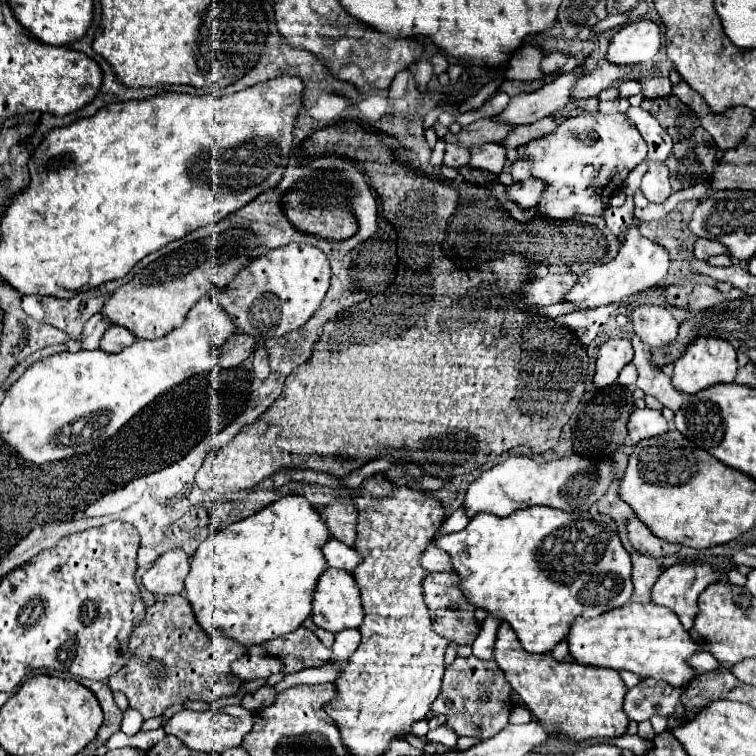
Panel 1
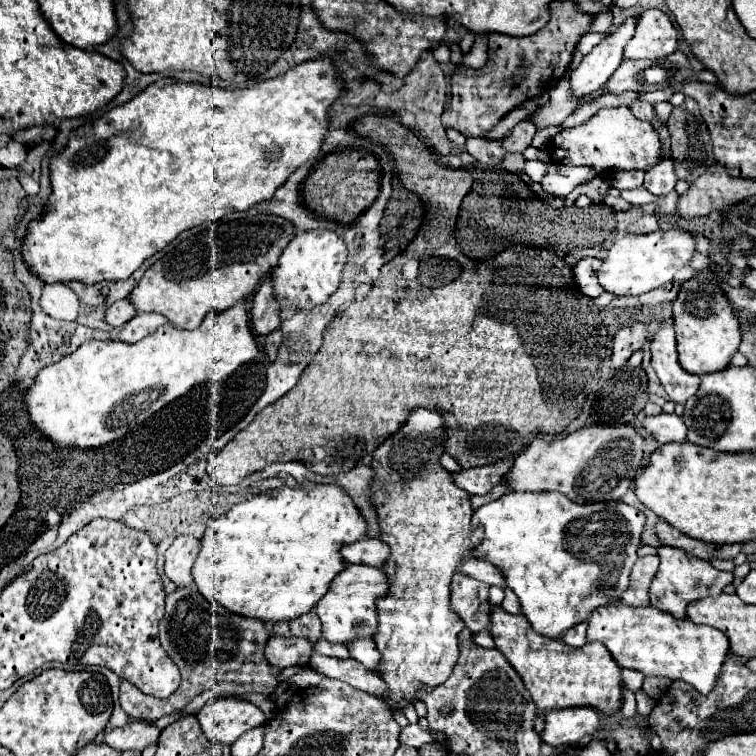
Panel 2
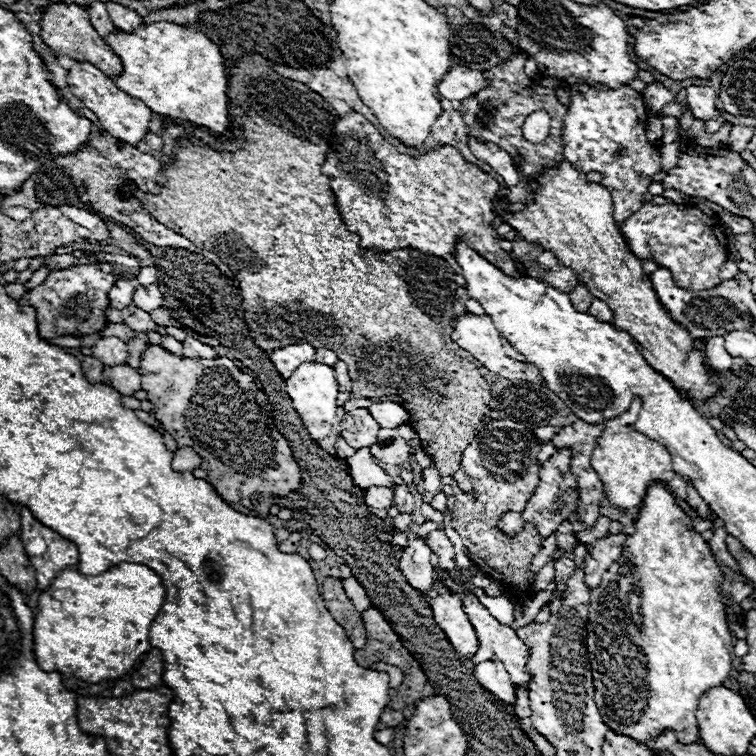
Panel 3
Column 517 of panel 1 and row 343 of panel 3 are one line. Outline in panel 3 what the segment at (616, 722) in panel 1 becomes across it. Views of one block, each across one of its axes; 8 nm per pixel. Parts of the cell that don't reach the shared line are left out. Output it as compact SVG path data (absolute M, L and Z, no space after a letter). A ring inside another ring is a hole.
M562 160L558 166L546 170L540 176L530 178L534 190L538 190L536 200L528 204L524 212L506 214L506 224L510 224L526 242L542 246L554 252L560 264L574 270L590 294L604 300L612 314L614 326L632 334L632 340L642 348L642 354L654 370L662 376L672 378L674 386L692 400L710 398L718 386L712 384L712 376L706 368L704 354L694 348L690 334L674 324L668 312L662 308L652 282L642 276L642 262L628 250L620 228L612 216L612 196L604 186L586 182L586 174L578 172L570 162Z

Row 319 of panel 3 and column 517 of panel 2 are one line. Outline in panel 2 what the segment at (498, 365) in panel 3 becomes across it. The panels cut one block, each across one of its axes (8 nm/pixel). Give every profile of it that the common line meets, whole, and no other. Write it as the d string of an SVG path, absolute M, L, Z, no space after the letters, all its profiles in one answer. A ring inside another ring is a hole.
M592 422L562 440L546 442L542 438L534 438L530 446L514 460L506 480L510 482L510 490L554 490L566 494L576 504L616 502L634 486L634 478L646 468L648 456L644 454L644 446L646 440L630 424L610 426Z

